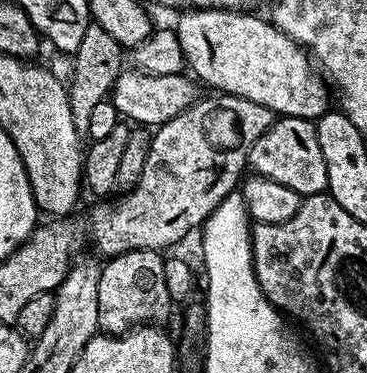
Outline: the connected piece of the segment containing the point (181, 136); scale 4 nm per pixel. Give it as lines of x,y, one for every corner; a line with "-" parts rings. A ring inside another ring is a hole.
212,93
209,96
209,99
197,98
192,106
178,113
178,117
155,128
146,165
136,184
121,194
124,196
120,203
97,202
100,204
92,211
92,243
96,246
97,256
111,257
131,251
167,252
167,247
182,242
195,227
196,230
203,228
221,201
241,186
242,176
248,167
250,149
254,149
258,137
266,134
278,117
266,109
266,105
246,101
246,97
223,93

